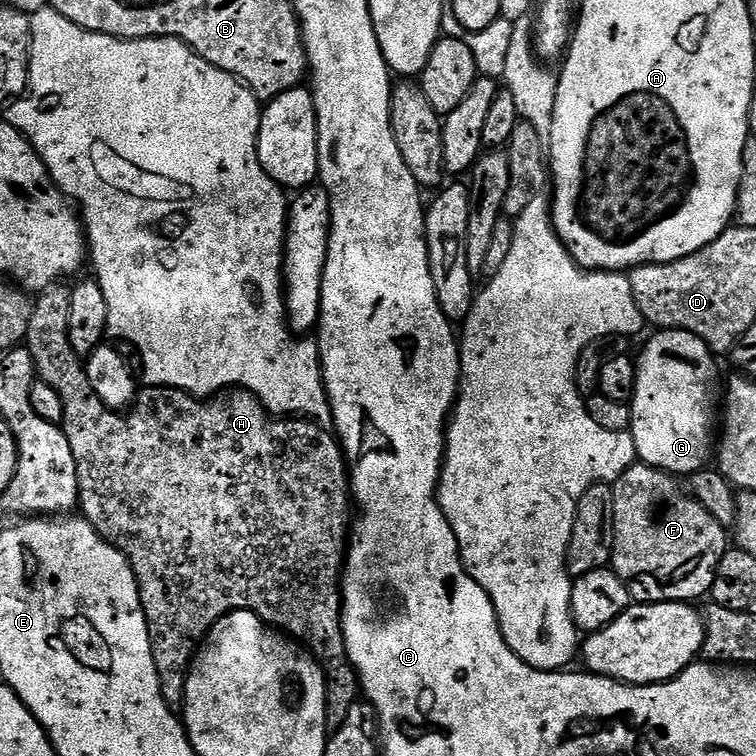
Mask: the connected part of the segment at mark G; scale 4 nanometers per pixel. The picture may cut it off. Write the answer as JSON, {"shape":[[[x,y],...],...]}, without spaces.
{"shape":[[[665,328],[655,335],[638,355],[638,382],[630,401],[630,431],[637,457],[643,463],[684,478],[705,467],[708,455],[711,457],[714,452],[712,411],[716,408],[717,357],[693,332]]]}

